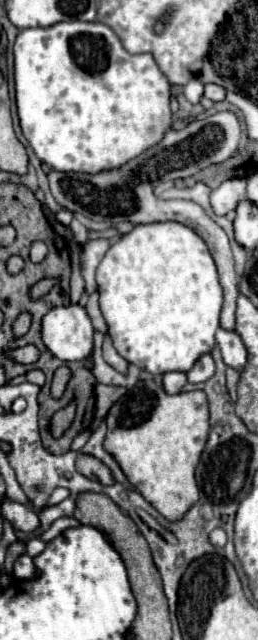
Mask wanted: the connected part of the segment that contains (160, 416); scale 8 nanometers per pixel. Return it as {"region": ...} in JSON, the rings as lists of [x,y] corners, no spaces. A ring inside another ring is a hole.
{"region":[[[139,381],[137,387],[129,389],[117,403],[113,403],[113,407],[109,409],[107,413],[107,435],[105,435],[105,451],[113,455],[113,459],[119,463],[119,467],[123,469],[127,481],[167,519],[167,521],[181,521],[181,517],[197,503],[199,500],[199,488],[195,483],[195,467],[199,463],[199,457],[205,449],[205,443],[207,443],[207,435],[209,435],[209,407],[207,407],[207,395],[203,391],[189,391],[189,393],[177,393],[177,395],[167,395],[163,391],[163,387],[155,381]]]}

